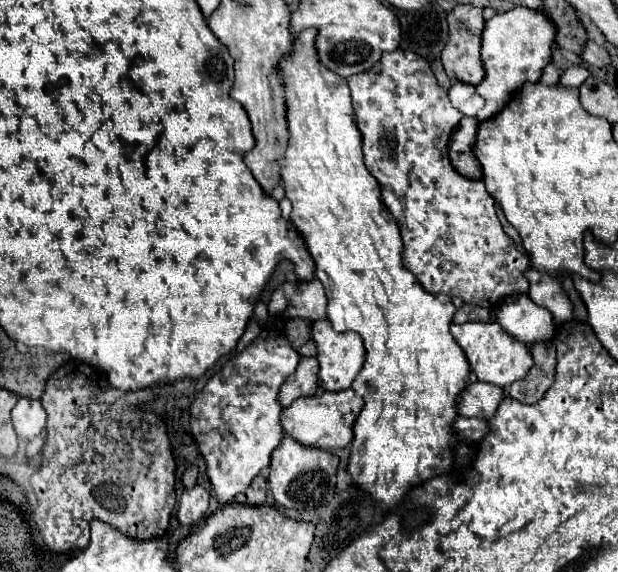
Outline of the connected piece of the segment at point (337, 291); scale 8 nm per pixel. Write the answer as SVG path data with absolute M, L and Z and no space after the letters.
M302 29L296 37L294 37L294 45L290 49L290 53L286 53L280 63L278 63L278 71L282 75L282 83L284 83L284 101L286 101L286 121L288 121L288 149L286 155L278 161L280 165L280 181L284 185L284 195L286 199L290 199L292 203L292 215L290 221L296 227L296 231L304 237L306 247L316 263L316 277L318 281L324 285L326 289L326 297L328 297L328 305L326 305L326 319L330 321L332 329L336 331L356 331L362 339L364 339L364 347L366 347L366 361L360 369L360 373L356 375L352 389L356 393L360 393L360 397L364 399L364 409L356 419L354 425L354 441L352 441L352 453L350 453L350 461L348 461L348 473L352 475L354 483L360 485L384 511L402 511L406 521L410 521L410 525L414 525L414 521L422 521L422 517L426 517L426 513L422 511L404 511L400 505L402 501L408 497L408 491L416 485L422 485L424 481L442 475L442 473L452 473L452 445L458 443L458 437L450 431L452 421L456 419L456 397L458 393L466 387L466 377L470 373L466 355L462 353L460 345L456 345L454 337L450 335L450 317L454 317L454 305L450 303L450 297L446 295L432 295L426 293L422 289L422 285L418 285L418 279L414 277L414 273L410 269L406 269L404 259L402 259L402 239L398 235L398 225L396 221L390 217L386 205L380 199L380 189L378 189L378 181L374 181L374 177L370 175L370 171L366 169L364 161L362 161L362 135L358 133L358 127L354 125L354 111L350 105L350 89L344 77L332 73L330 69L326 69L320 59L318 59L318 51L314 45L314 37L318 35L318 29Z

